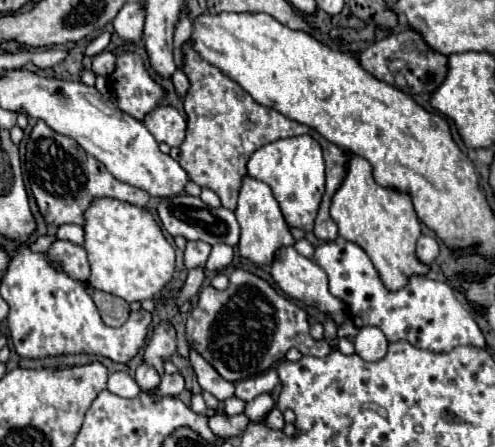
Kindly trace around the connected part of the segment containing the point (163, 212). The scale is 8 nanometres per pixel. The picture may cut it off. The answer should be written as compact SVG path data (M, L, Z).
M177 194L177 196L169 196L163 198L157 206L157 214L159 220L163 224L163 228L171 234L171 236L185 236L187 240L203 240L207 244L229 244L229 246L237 246L239 244L239 236L241 236L241 228L237 222L237 216L233 210L227 210L223 206L219 208L211 208L207 206L201 198L195 196L187 196L187 194Z

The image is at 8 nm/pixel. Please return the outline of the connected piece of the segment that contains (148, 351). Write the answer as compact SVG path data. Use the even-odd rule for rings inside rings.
M163 322L153 330L153 336L145 346L145 362L163 374L163 362L171 354L175 354L175 330L169 322Z

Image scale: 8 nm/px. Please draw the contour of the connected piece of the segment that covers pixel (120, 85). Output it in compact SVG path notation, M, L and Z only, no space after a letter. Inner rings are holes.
M139 54L117 56L117 68L108 80L117 94L117 107L139 121L163 98L161 86L147 74Z

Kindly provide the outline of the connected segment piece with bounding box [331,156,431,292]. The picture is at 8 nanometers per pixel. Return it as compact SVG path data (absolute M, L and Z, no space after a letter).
M351 156L347 180L343 180L331 202L331 218L337 222L339 234L345 240L359 244L367 252L387 290L397 292L407 286L411 276L425 276L431 270L431 266L423 264L415 252L417 238L421 236L421 224L413 210L411 198L379 186L373 180L371 164L361 156Z

